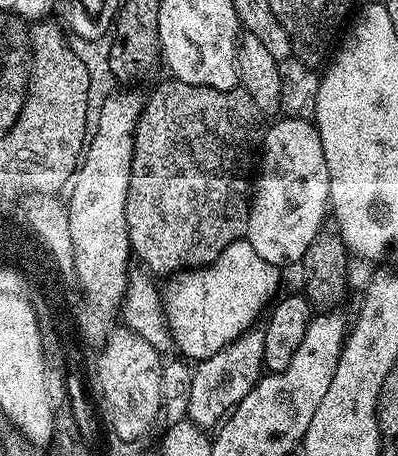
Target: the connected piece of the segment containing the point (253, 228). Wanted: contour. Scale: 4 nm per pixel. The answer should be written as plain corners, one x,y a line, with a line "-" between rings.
288,115
287,120
279,120
266,129
261,145
261,163
257,168
257,179
253,184
251,213
247,223
246,240
265,258
265,262
276,266
298,265
309,242
317,238
329,216
331,191
329,190
329,170
325,166
325,150
321,146
319,130
310,120
300,120
298,116

